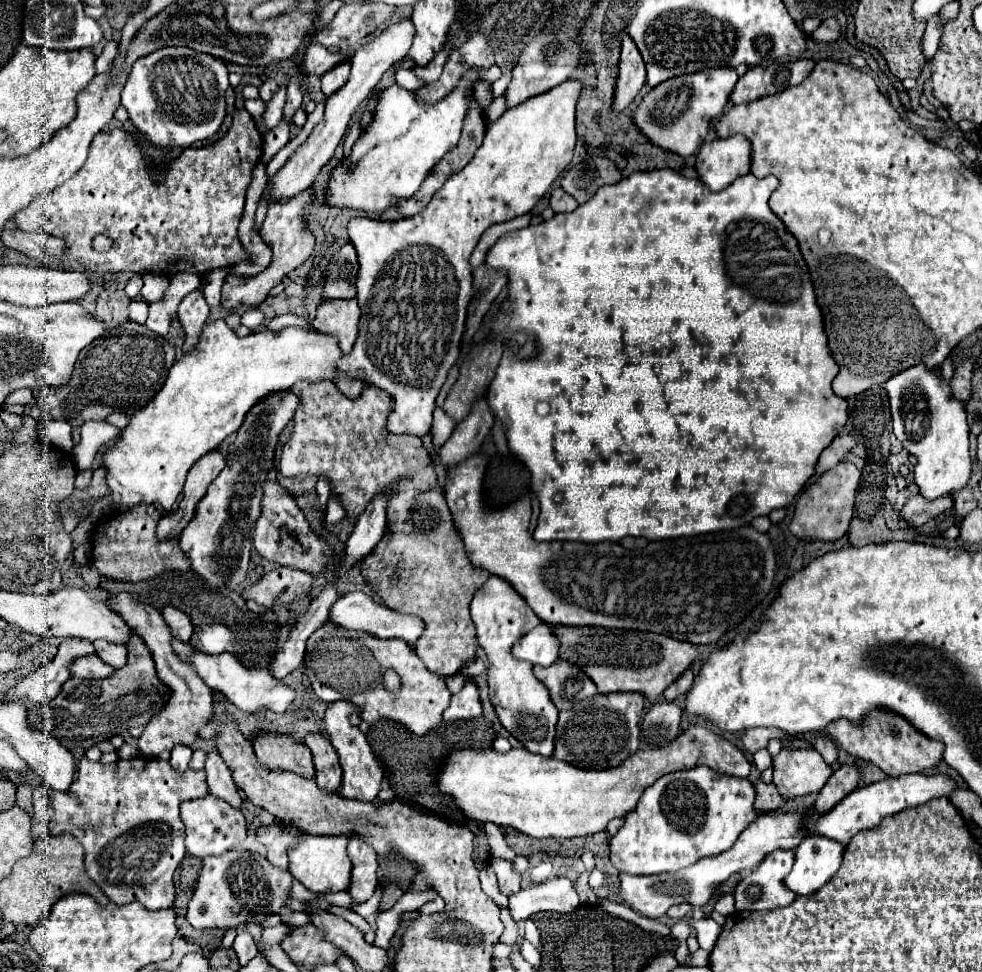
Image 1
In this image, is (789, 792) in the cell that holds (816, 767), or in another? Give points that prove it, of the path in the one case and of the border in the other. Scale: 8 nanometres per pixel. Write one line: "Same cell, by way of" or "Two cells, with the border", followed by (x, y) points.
Same cell, by way of (793, 791)

